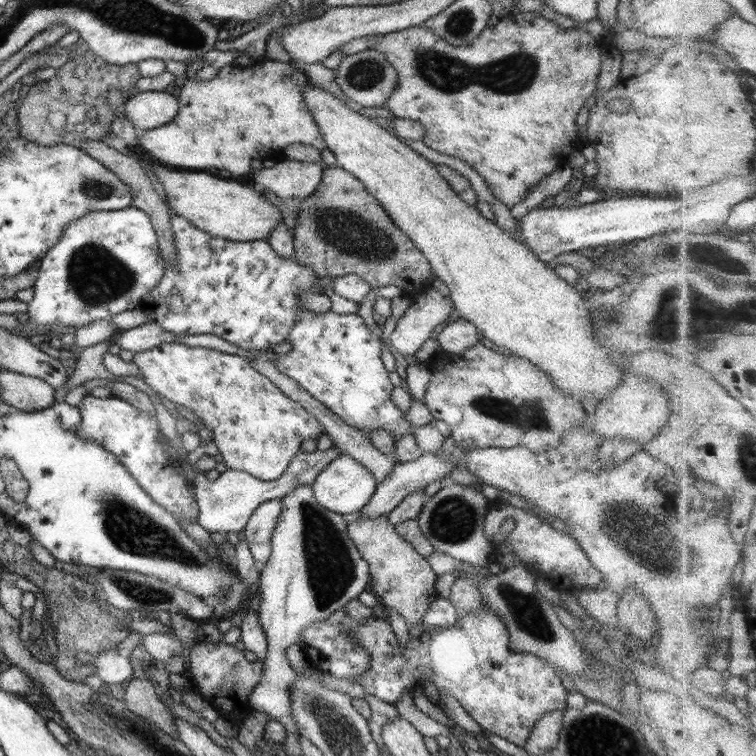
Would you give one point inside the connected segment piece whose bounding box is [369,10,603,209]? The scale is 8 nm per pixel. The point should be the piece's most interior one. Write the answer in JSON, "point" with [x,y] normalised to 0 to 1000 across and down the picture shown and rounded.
{"point":[680,187]}

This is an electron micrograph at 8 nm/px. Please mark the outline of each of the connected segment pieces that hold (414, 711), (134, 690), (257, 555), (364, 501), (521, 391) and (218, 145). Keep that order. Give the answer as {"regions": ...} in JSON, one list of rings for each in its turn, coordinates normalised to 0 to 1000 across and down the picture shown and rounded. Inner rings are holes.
{"regions":[[[[536,915],[532,926],[521,933],[528,947],[538,952],[556,971],[571,974],[571,976],[593,976],[601,972],[589,955],[582,956],[558,942],[549,933],[546,919],[542,919],[541,915]]],[[[175,894],[164,907],[164,911],[164,921],[159,919],[159,926],[164,927],[177,944],[201,954],[217,970],[238,980],[234,976],[234,968],[226,954],[226,950],[230,947],[217,934],[217,930],[214,930],[204,914],[204,907],[198,898],[194,896],[180,897]]],[[[373,660],[348,664],[336,673],[323,704],[336,741],[347,751],[360,730],[358,714],[373,679]]],[[[452,601],[443,606],[413,638],[415,659],[435,676],[463,684],[487,667],[499,644],[496,630],[470,606]]],[[[636,452],[610,468],[581,467],[567,479],[567,485],[571,497],[561,533],[575,556],[583,556],[595,565],[602,590],[608,594],[694,590],[706,601],[717,601],[738,590],[749,570],[757,570],[767,562],[770,553],[779,550],[769,530],[741,519],[729,500],[697,474],[653,466]]],[[[341,79],[332,87],[299,86],[276,107],[250,103],[234,130],[235,151],[217,167],[184,176],[180,198],[225,222],[265,226],[286,221],[290,226],[303,225],[308,235],[328,230],[333,212],[349,213],[385,190],[409,190],[426,200],[431,189],[399,128],[399,115],[411,107],[385,82],[361,79]]]]}

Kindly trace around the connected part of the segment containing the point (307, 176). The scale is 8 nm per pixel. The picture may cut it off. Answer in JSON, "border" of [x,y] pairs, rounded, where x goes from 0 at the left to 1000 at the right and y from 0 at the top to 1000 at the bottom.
{"border":[[[373,210],[362,221],[335,228],[340,249],[352,249],[370,262],[402,262],[410,259],[426,238],[431,217],[421,214],[397,214]]]}

